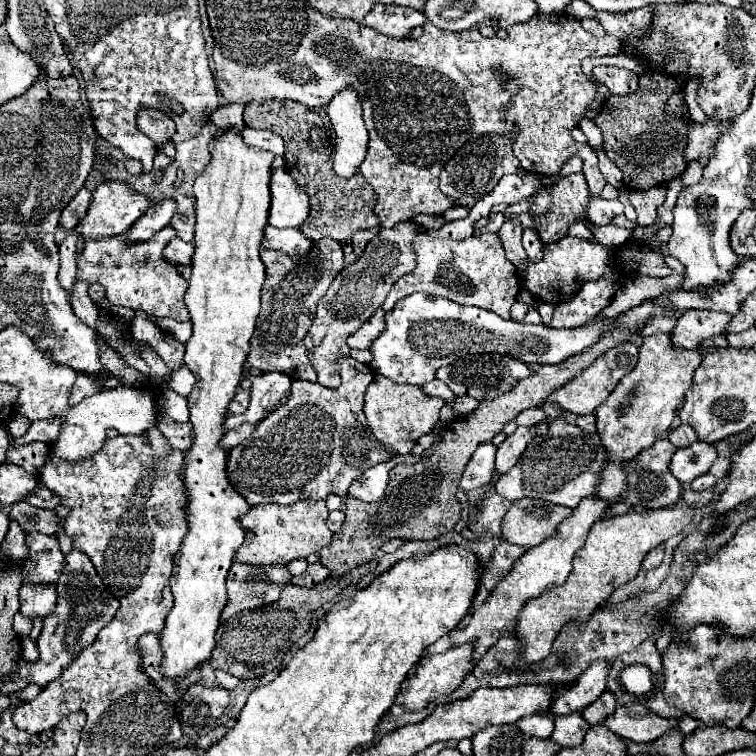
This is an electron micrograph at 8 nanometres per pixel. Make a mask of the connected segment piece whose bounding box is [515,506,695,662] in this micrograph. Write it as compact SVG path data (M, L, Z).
M659 508L659 510L645 510L643 514L629 512L623 516L611 516L595 522L587 536L587 542L577 556L573 558L573 572L565 580L563 586L547 590L537 600L529 600L525 608L519 612L519 624L515 636L519 636L525 644L523 660L525 662L541 662L549 656L551 644L559 630L569 622L585 622L595 608L599 608L611 592L633 580L641 568L645 554L659 544L667 542L671 536L679 534L695 516L695 508Z

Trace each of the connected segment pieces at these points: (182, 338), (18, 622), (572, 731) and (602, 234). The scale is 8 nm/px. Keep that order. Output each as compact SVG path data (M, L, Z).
M153 318L153 322L161 328L161 330L165 330L165 332L169 332L171 336L175 336L179 342L187 342L189 338L191 338L191 322L175 322L175 320L171 320L171 318Z
M17 612L17 614L15 614L15 620L13 620L13 628L19 632L19 636L29 636L33 624L31 624L27 618L19 616L19 612Z
M579 712L565 716L565 718L559 716L559 720L555 720L555 730L551 734L551 740L563 748L579 746L587 730L589 730L589 724L583 720Z
M591 224L591 232L597 236L597 240L603 246L611 246L611 248L625 244L631 236L631 230L619 228L619 226L595 226L595 224Z

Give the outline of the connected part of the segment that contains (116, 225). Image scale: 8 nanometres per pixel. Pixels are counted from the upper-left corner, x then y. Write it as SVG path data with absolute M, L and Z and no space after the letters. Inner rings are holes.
M111 180L107 184L99 184L99 188L95 188L95 192L91 196L91 204L87 208L87 216L83 218L83 222L79 222L75 226L75 232L83 240L101 240L101 238L125 234L127 228L131 228L131 224L139 216L143 216L143 212L151 206L149 200L151 200L151 196L135 194L125 182L119 182L119 180Z

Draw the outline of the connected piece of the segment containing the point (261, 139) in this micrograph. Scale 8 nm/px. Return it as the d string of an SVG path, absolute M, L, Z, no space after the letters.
M243 128L243 142L249 144L249 146L255 146L259 150L267 150L267 152L273 152L277 156L283 156L285 154L285 144L283 144L283 138L277 136L275 132L269 132L269 130L253 130L253 128Z

